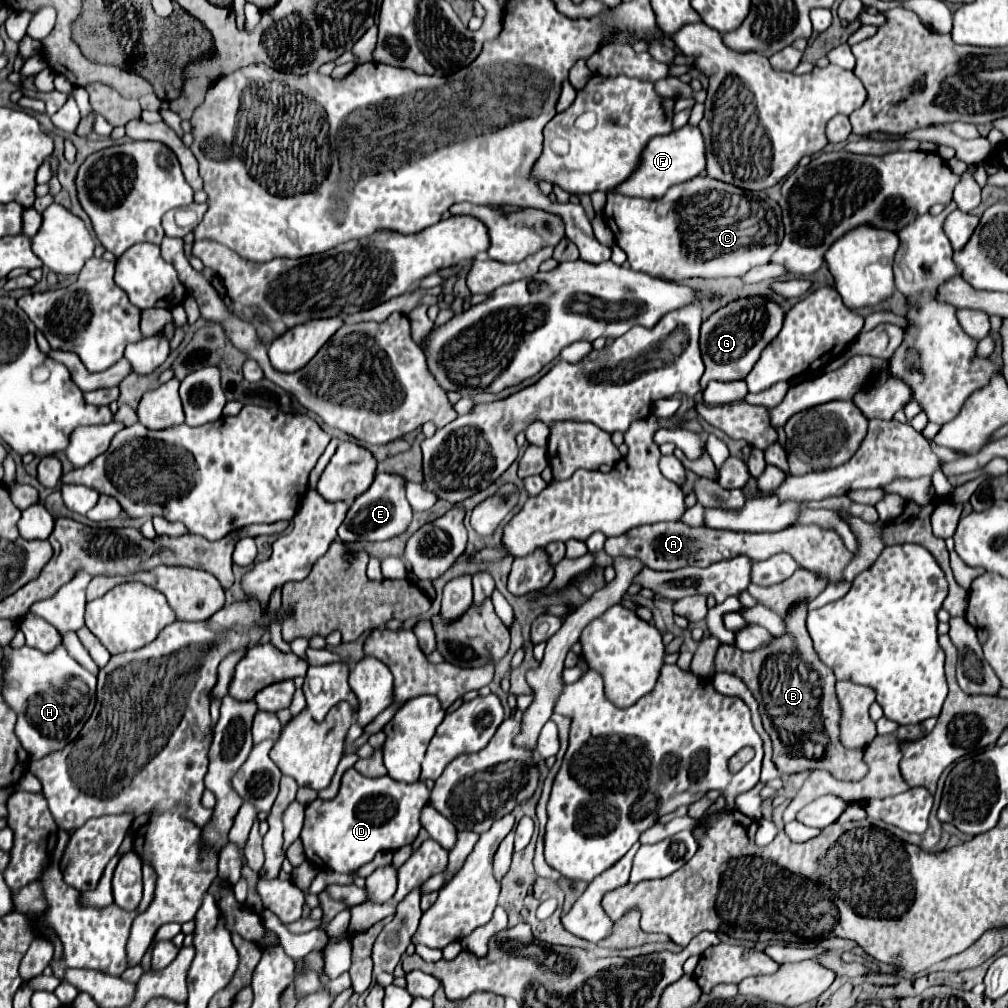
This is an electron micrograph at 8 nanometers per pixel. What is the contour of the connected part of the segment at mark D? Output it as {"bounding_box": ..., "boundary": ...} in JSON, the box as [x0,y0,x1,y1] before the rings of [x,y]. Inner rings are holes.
{"bounding_box":[300,768,430,874],"boundary":[[[348,768],[342,774],[336,798],[316,798],[306,806],[306,820],[300,832],[304,854],[316,868],[332,868],[334,872],[352,874],[362,864],[370,862],[376,852],[394,852],[412,844],[422,828],[420,808],[428,798],[430,790],[424,782],[402,784],[390,776],[366,778],[354,768]]]}

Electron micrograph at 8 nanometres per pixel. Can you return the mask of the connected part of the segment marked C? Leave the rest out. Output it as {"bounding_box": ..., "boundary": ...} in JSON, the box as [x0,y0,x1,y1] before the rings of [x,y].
{"bounding_box":[604,176,782,282],"boundary":[[[696,176],[686,184],[676,184],[660,200],[608,194],[604,222],[612,230],[616,244],[626,252],[632,270],[674,282],[686,278],[742,276],[750,268],[766,264],[782,242],[782,212],[776,200],[762,196],[760,192],[746,192],[738,186],[712,180],[708,176]]]}

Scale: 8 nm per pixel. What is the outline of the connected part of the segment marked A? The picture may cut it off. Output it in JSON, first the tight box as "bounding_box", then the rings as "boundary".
{"bounding_box":[604,522,852,582],"boundary":[[[658,522],[646,524],[624,532],[622,536],[606,538],[604,550],[614,556],[634,556],[640,558],[652,570],[678,570],[686,566],[710,566],[718,560],[728,560],[734,556],[750,556],[752,560],[766,560],[778,552],[788,552],[792,558],[808,570],[828,576],[830,582],[842,580],[842,570],[850,562],[852,554],[846,550],[842,538],[832,530],[822,530],[818,526],[790,526],[778,532],[730,532],[712,528],[692,528],[682,522]]]}

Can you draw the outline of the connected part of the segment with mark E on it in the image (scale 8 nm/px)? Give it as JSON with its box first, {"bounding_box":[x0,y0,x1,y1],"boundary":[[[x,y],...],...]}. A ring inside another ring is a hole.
{"bounding_box":[338,472,412,542],"boundary":[[[386,472],[376,474],[372,486],[354,500],[350,512],[346,514],[346,520],[338,528],[338,538],[342,542],[388,540],[388,538],[402,534],[412,520],[412,508],[406,500],[404,484],[406,484],[406,480],[400,474],[386,474]]]}

